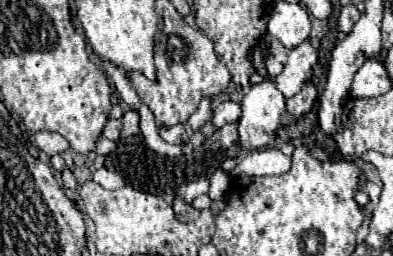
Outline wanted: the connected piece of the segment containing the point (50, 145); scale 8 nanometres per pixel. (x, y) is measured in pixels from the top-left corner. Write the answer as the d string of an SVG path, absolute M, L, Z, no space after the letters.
M37 132L33 138L35 138L35 146L47 156L61 154L69 148L69 142L61 134L55 134L55 132Z

